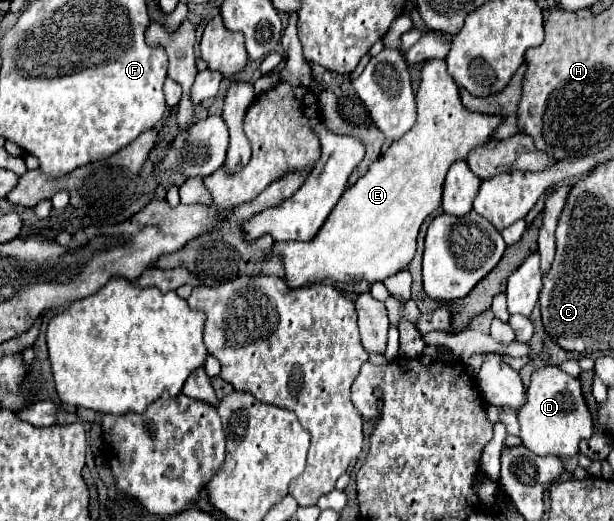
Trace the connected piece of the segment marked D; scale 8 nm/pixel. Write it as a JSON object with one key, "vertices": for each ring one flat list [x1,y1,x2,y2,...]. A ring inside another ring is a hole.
{"vertices":[[542,367,534,371,526,395,528,403,522,411,518,411,522,429,520,439,524,441,524,447,534,451,536,455,556,455,560,459,572,457,578,453,578,443,592,437,594,421,582,397,582,385,560,367]]}

